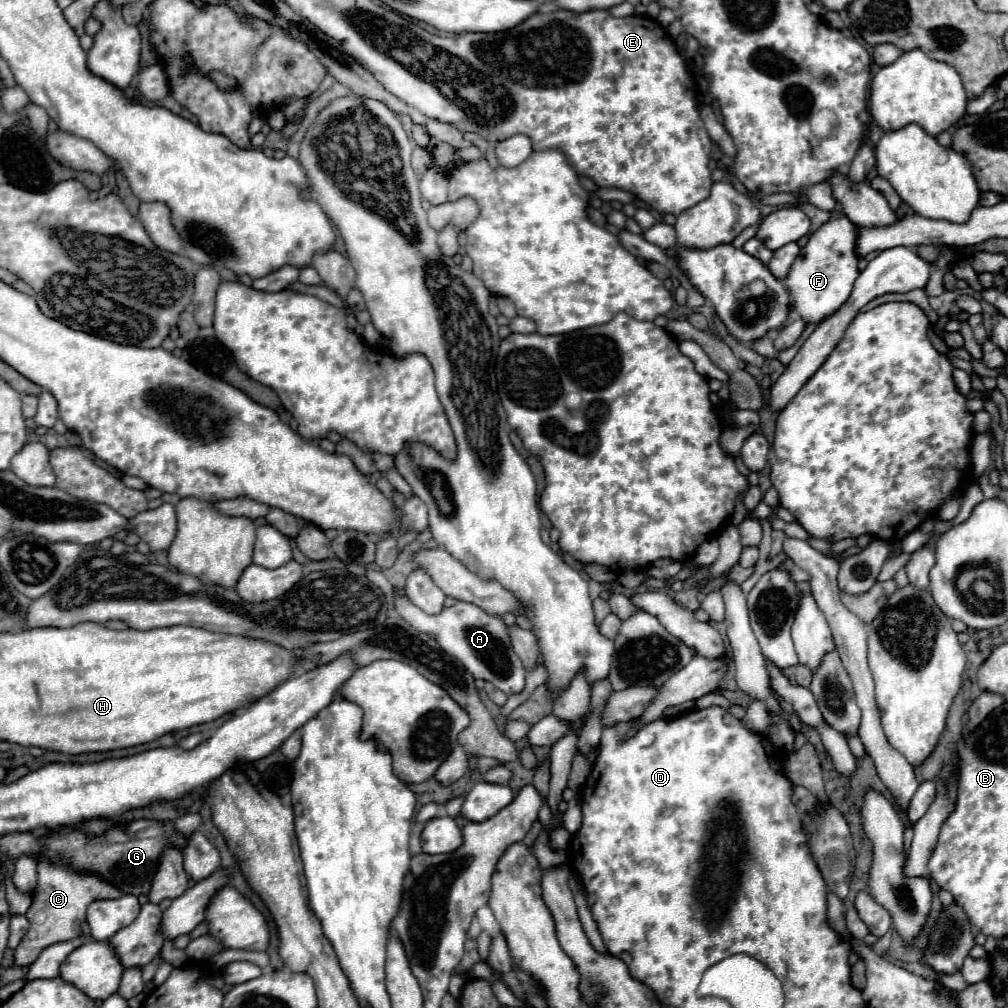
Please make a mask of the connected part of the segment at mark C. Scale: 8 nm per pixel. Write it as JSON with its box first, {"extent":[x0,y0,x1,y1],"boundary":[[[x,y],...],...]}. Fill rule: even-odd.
{"extent":[15,861,123,965],"boundary":[[[39,861],[33,903],[25,913],[31,927],[23,937],[21,945],[15,949],[15,965],[31,965],[45,947],[79,937],[89,903],[97,899],[117,899],[121,895],[123,893],[117,891],[117,887],[105,883],[99,875],[77,875],[77,871],[69,871],[67,863],[53,865],[49,861]]]}

